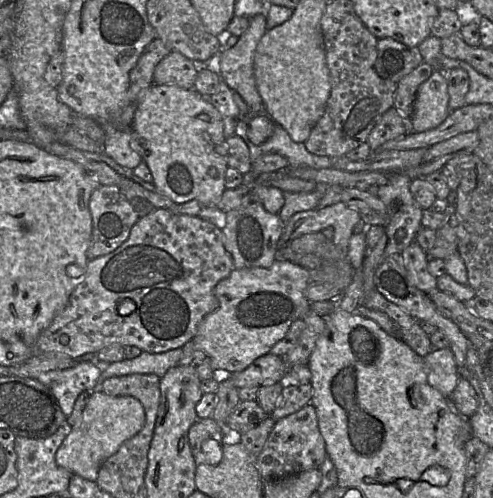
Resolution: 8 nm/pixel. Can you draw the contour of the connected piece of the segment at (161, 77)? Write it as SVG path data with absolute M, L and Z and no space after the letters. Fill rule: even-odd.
M171 51L156 65L153 83L194 89L198 70L198 63L193 62L177 51Z

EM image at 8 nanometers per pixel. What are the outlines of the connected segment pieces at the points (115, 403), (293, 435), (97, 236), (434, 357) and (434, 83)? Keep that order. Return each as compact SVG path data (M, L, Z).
M93 390L80 420L76 421L57 450L55 461L72 474L96 482L102 463L116 453L123 442L139 433L145 421L144 407L136 398L110 396L101 390Z
M307 404L299 411L275 422L262 452L256 459L256 466L262 480L271 481L307 470L320 469L327 456L316 410L312 404Z
M100 185L93 191L89 209L92 238L87 251L89 260L105 256L119 248L129 237L139 215L119 188Z
M450 348L432 349L423 357L430 386L451 397L459 380L459 369Z
M434 70L417 90L411 117L413 132L436 128L449 113L447 81L441 72Z

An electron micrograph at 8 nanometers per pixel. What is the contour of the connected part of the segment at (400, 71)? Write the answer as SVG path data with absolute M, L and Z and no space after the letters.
M392 38L377 40L375 70L385 80L397 84L422 62L423 57L417 46L408 46Z

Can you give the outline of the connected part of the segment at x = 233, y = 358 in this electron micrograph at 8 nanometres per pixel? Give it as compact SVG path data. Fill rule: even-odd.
M276 259L268 268L235 268L216 285L218 307L198 327L192 339L195 348L210 358L214 371L224 370L230 374L243 371L256 359L269 353L273 345L286 335L295 320L303 319L309 313L311 302L306 296L309 283L309 270L286 260Z

